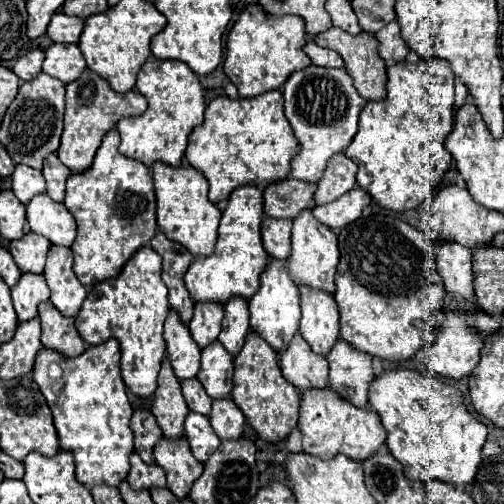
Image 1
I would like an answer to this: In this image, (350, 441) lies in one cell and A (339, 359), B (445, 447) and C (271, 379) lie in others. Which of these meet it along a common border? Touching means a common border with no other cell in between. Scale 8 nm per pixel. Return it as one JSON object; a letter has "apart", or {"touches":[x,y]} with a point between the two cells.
{"A":{"touches":[344,397]},"B":{"touches":[380,423]},"C":{"touches":[298,408]}}

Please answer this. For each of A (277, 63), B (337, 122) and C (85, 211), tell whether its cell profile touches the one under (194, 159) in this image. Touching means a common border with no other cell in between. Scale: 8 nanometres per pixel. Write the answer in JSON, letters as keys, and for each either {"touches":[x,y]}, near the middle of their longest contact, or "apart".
{"A":{"touches":[258,94]},"B":{"touches":[291,130]},"C":"apart"}

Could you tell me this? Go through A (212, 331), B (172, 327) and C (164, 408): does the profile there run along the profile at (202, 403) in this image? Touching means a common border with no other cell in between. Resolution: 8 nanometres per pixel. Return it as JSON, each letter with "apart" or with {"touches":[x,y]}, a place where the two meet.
{"A":"apart","B":{"touches":[188,378]},"C":{"touches":[184,396]}}

